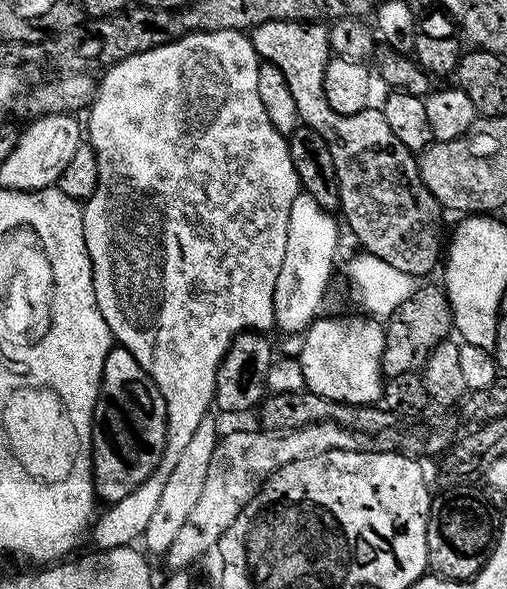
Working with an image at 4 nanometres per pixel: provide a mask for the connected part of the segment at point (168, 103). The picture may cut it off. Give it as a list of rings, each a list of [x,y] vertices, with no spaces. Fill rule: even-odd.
[[[222,30],[221,32],[189,32],[187,36],[181,36],[179,40],[171,40],[169,44],[163,44],[157,48],[151,48],[145,52],[134,54],[130,58],[126,58],[122,62],[111,65],[107,69],[108,72],[104,76],[104,81],[99,81],[96,98],[92,101],[90,107],[87,109],[86,117],[88,116],[88,124],[86,120],[86,140],[87,143],[96,151],[96,161],[98,162],[98,182],[94,194],[89,196],[87,200],[83,201],[82,207],[84,209],[84,217],[82,218],[82,230],[86,238],[86,250],[90,254],[90,262],[92,263],[92,281],[94,282],[94,298],[98,310],[102,314],[102,318],[106,318],[106,326],[112,331],[113,341],[119,347],[126,349],[138,363],[142,366],[142,370],[149,378],[152,379],[155,391],[160,391],[160,396],[164,399],[164,416],[168,419],[168,433],[164,436],[164,453],[161,454],[156,466],[145,475],[142,483],[134,489],[130,494],[126,494],[126,498],[121,500],[111,501],[107,505],[108,508],[99,513],[95,518],[95,523],[90,529],[90,537],[96,543],[95,547],[101,552],[108,552],[111,548],[126,548],[135,545],[137,541],[143,537],[144,531],[148,526],[152,515],[156,511],[159,503],[161,493],[168,482],[170,475],[174,471],[179,457],[182,455],[182,450],[189,445],[190,438],[193,437],[194,432],[198,428],[198,424],[202,422],[204,416],[209,415],[210,409],[214,404],[214,397],[216,395],[216,371],[222,362],[222,358],[226,354],[228,347],[232,345],[233,338],[240,332],[259,332],[261,334],[267,333],[276,319],[274,318],[274,286],[278,282],[278,270],[282,266],[282,258],[286,258],[286,234],[288,233],[288,223],[290,222],[290,206],[294,206],[294,198],[300,195],[302,189],[300,186],[300,179],[294,170],[294,162],[288,153],[288,142],[284,135],[273,126],[270,118],[266,114],[266,106],[262,106],[262,98],[258,98],[258,70],[260,69],[262,61],[256,55],[251,39],[244,32],[235,32],[234,30]]]

